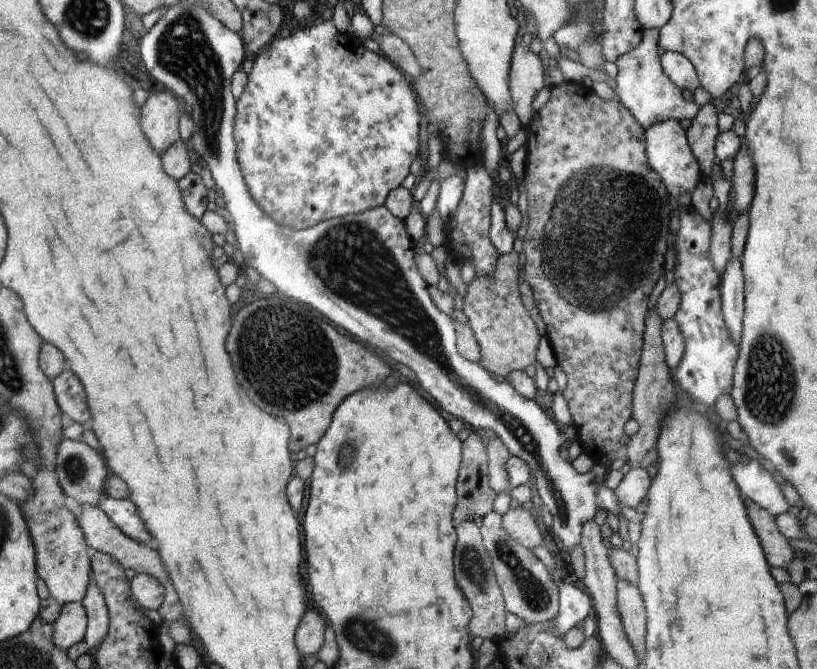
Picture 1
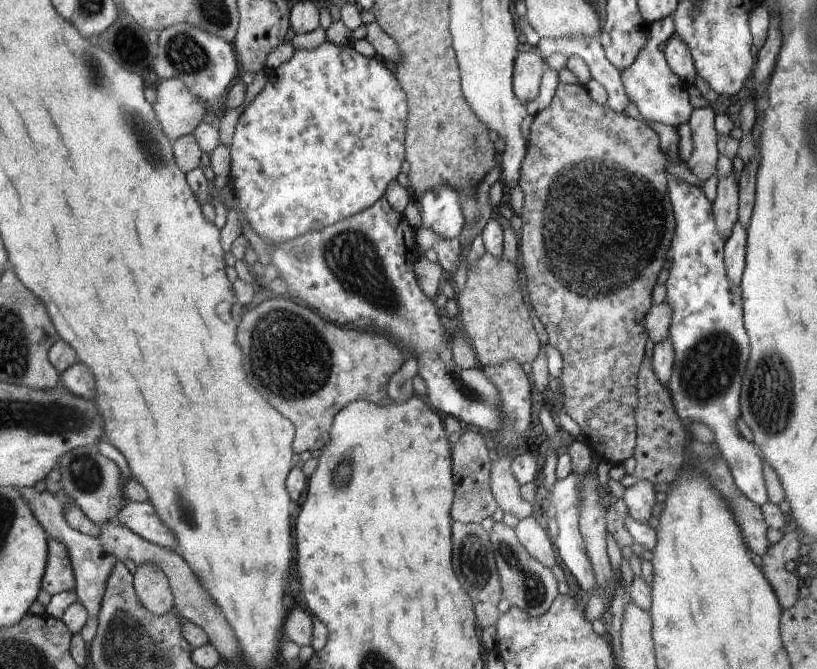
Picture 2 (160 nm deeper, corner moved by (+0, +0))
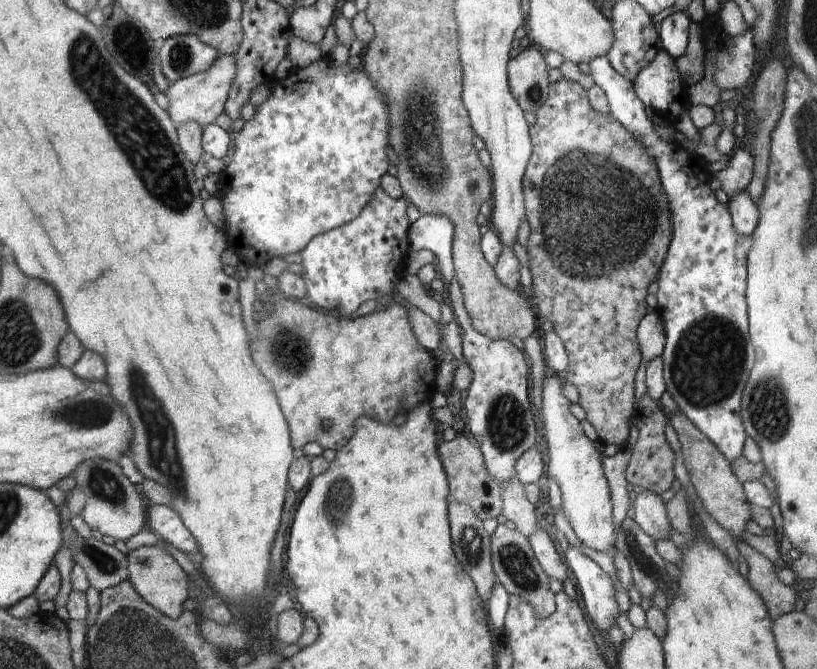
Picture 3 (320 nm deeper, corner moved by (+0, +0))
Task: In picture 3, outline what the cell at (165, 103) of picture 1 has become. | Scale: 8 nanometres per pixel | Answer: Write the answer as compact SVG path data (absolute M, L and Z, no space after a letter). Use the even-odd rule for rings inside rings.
M218 52L208 70L171 83L168 91L164 93L169 100L169 109L166 112L176 127L188 121L196 121L202 128L214 123L216 118L225 112L225 102L233 87L236 71L236 57Z

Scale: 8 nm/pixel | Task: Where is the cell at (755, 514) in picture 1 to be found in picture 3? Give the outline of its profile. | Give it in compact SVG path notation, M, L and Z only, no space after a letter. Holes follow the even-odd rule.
M667 412L668 422L672 424L681 444L682 458L690 480L694 485L695 498L718 524L732 535L740 536L745 531L746 523L751 520L749 501L742 484L731 469L729 460L719 451L717 446L694 426L684 413Z

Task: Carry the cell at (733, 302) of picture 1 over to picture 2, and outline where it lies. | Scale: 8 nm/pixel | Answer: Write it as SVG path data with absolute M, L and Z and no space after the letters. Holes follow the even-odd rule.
M736 221L730 236L725 240L724 262L727 277L736 285L741 285L745 269L745 254L747 245L747 229L740 221Z

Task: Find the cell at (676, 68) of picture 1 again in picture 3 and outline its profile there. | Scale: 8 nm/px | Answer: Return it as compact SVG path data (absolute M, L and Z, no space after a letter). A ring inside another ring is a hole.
M676 11L659 23L658 32L663 49L675 60L686 54L691 21L686 12Z

